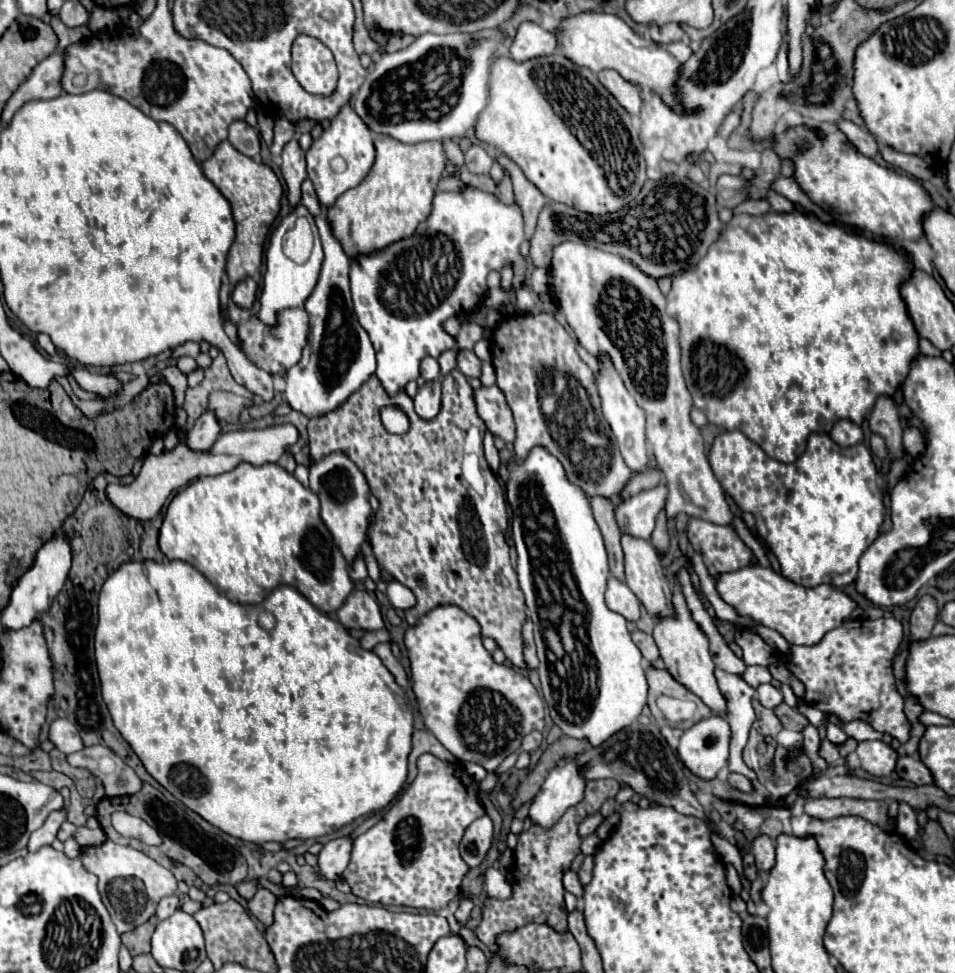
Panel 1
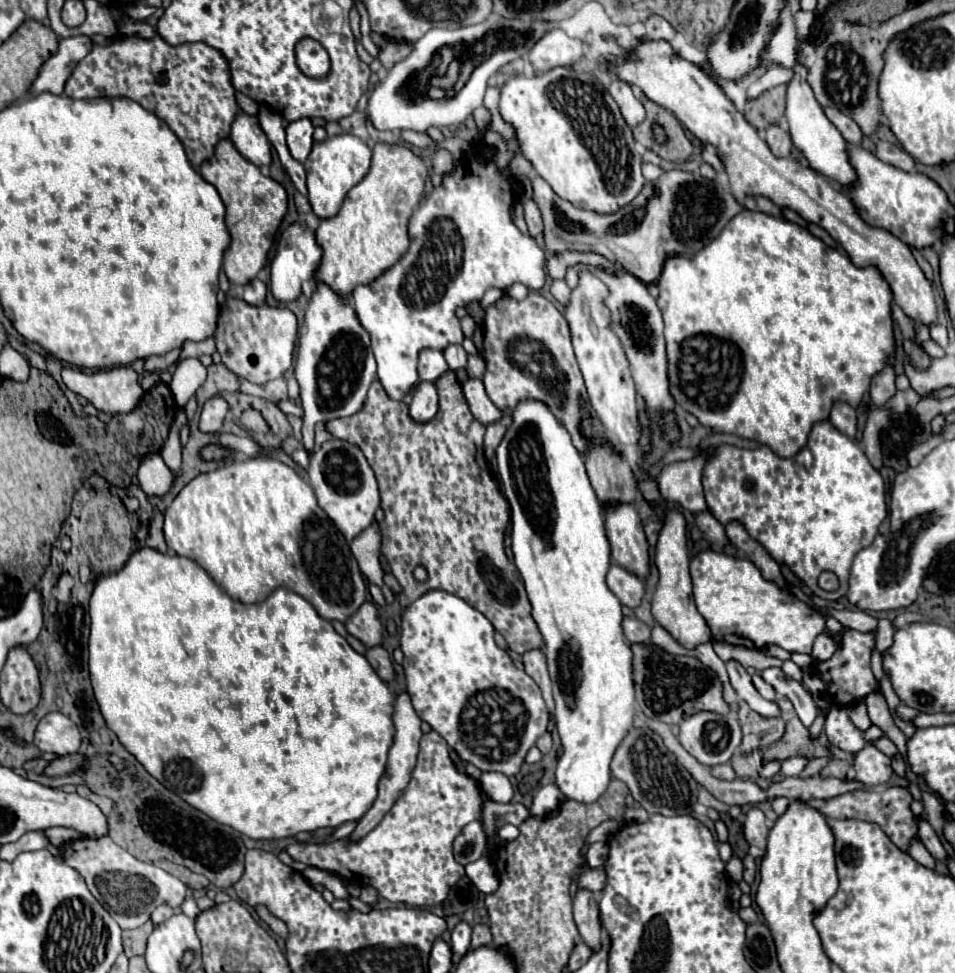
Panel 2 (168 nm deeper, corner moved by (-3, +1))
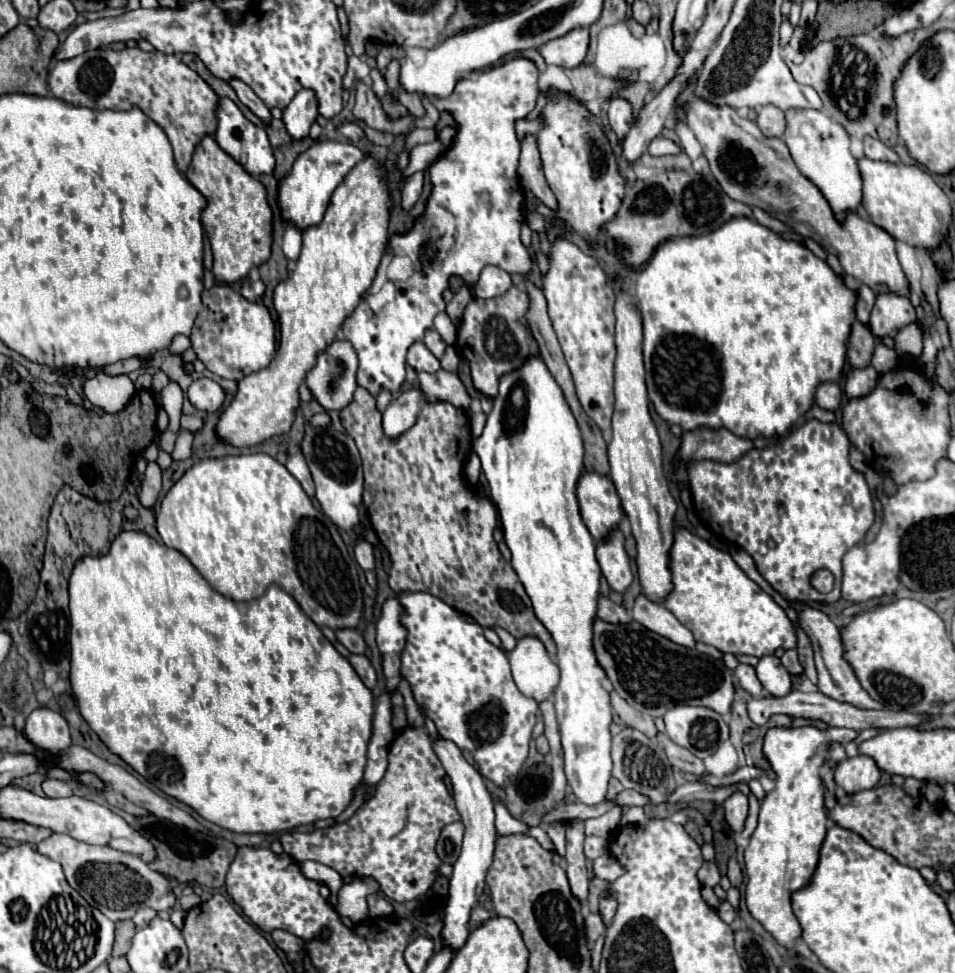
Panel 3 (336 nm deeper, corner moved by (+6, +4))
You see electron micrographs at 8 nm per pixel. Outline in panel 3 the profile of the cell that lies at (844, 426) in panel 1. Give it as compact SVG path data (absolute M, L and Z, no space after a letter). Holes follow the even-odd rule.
M820 383L816 389L816 397L814 401L826 409L826 411L834 411L842 405L842 389L838 383Z

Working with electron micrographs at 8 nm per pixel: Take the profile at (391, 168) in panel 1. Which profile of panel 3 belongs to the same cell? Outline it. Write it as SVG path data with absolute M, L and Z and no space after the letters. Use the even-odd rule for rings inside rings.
M366 155L334 191L322 223L302 233L302 253L296 269L274 289L274 307L280 325L276 357L266 369L238 381L234 399L222 411L216 425L220 443L252 447L290 431L300 405L300 383L316 365L318 355L336 339L344 319L348 319L360 303L362 293L372 285L384 255L390 195L382 175L384 169Z

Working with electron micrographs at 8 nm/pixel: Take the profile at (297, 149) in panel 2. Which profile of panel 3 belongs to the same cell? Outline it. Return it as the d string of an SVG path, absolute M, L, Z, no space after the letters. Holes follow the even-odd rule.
M302 89L296 93L292 103L284 109L284 123L294 139L308 137L310 125L318 117L318 99L312 89Z

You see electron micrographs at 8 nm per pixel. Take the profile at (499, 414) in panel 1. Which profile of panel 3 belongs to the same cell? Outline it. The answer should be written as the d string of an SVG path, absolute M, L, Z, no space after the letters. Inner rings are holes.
M438 369L436 373L418 373L418 389L428 403L446 401L458 409L468 409L472 401L460 377L444 369Z

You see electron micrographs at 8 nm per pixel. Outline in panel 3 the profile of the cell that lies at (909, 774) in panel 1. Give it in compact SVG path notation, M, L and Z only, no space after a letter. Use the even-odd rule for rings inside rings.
M770 727L764 735L762 753L776 773L776 787L766 793L760 805L758 827L750 837L744 851L746 863L746 905L754 919L758 919L766 931L786 949L794 949L794 941L802 935L800 923L792 913L790 895L806 885L814 863L818 863L818 851L826 837L826 787L820 777L820 767L826 761L830 743L852 741L856 731L826 727Z

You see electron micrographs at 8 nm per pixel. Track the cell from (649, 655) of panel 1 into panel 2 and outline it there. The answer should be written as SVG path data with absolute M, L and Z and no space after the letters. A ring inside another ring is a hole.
M625 618L623 630L631 644L649 644L651 642L651 628L637 618Z

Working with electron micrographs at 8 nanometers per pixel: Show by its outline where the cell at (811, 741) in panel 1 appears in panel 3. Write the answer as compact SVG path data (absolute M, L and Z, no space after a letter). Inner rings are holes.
M776 655L762 657L756 665L756 675L758 675L760 683L764 685L764 689L768 693L772 693L774 697L782 697L792 691L790 673L784 669L784 665L780 663L780 659Z

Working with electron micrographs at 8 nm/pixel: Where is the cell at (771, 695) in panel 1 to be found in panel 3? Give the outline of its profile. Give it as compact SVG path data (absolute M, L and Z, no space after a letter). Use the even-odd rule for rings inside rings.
M738 663L738 667L734 669L734 675L738 677L740 687L742 687L744 691L748 691L750 695L758 697L758 695L762 695L762 693L764 693L764 687L762 687L762 683L758 681L756 671L754 671L754 667L752 667L752 665Z

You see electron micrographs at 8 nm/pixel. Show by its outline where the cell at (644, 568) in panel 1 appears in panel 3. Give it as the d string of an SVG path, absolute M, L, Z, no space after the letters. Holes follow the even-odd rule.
M584 469L576 481L576 497L582 521L596 541L602 541L608 531L618 527L624 511L610 477Z

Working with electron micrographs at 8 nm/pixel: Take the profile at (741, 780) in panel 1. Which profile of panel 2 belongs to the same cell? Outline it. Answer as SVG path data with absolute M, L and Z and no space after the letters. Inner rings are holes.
M719 764L719 766L713 766L711 772L713 772L715 778L721 778L721 780L735 780L735 778L737 778L737 774L735 774L735 770L733 770L731 764Z

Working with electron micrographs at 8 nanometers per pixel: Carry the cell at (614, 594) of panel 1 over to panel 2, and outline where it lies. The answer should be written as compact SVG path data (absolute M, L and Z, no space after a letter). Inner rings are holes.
M617 564L611 566L611 570L607 574L607 586L621 600L623 606L633 610L641 604L641 598L643 598L643 592L645 592L643 582L637 576L623 570L621 566L617 566Z

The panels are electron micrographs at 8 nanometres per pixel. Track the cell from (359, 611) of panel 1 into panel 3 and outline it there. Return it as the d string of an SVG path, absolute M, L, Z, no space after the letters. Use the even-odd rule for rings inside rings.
M338 629L336 631L336 639L350 651L356 655L362 655L366 651L366 643L362 637L362 631L358 629Z

